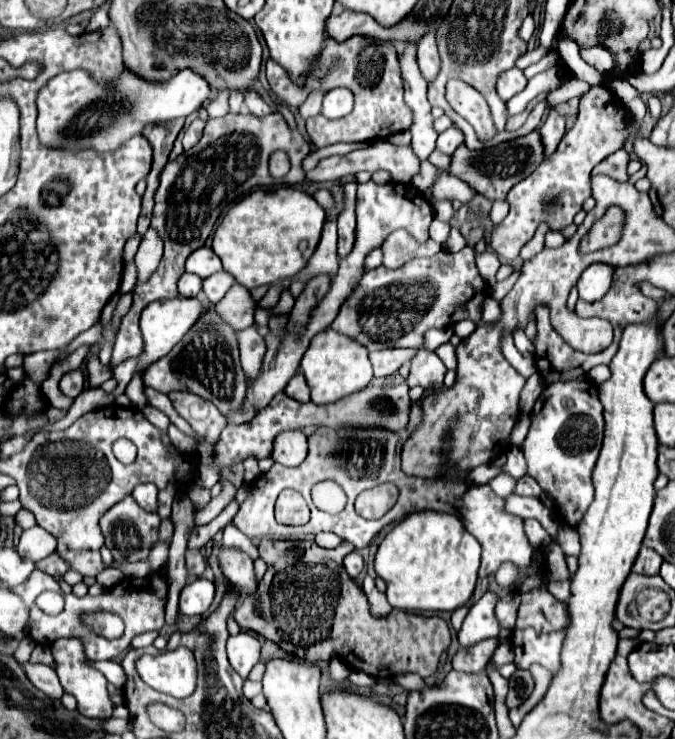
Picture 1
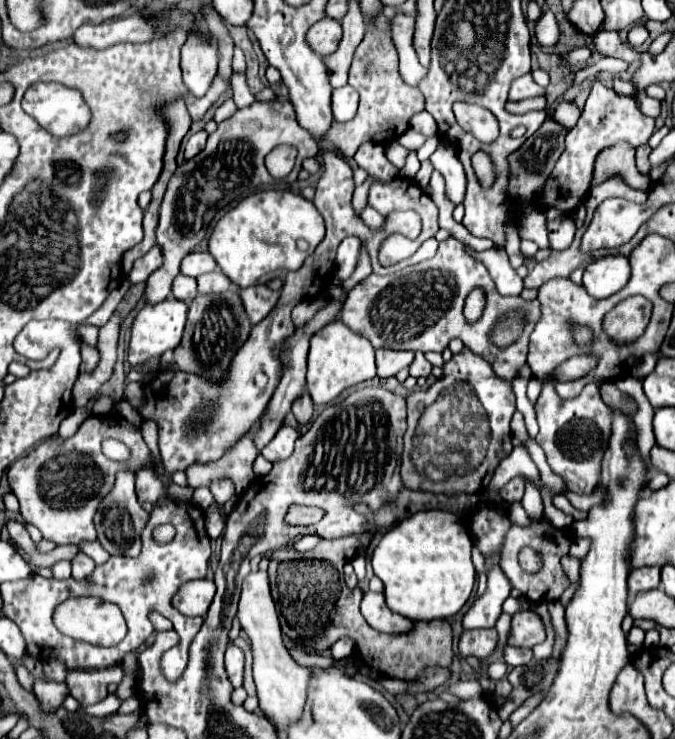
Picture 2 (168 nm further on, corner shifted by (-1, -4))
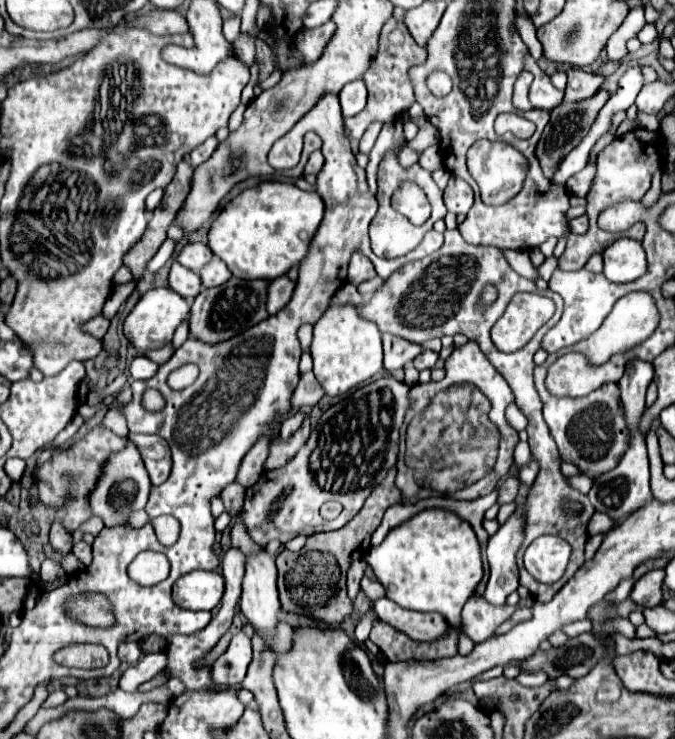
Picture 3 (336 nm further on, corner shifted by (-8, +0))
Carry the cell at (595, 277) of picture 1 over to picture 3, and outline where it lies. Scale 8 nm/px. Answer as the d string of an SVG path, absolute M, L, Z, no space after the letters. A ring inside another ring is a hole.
M619 238L617 242L613 242L603 252L603 260L605 260L603 274L615 284L633 282L647 270L645 250L641 242L633 238Z

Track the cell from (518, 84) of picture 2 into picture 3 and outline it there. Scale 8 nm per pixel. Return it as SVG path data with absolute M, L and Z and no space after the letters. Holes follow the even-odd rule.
M525 54L525 70L535 74L535 80L529 90L529 100L531 100L533 108L551 112L555 106L559 106L563 102L563 92L551 84L549 76L537 66L537 62L533 60L531 54Z

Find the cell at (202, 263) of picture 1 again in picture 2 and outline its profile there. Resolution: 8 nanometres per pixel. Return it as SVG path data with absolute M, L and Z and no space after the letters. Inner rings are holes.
M192 252L182 260L182 274L198 278L202 274L214 272L216 270L216 260L208 252Z

